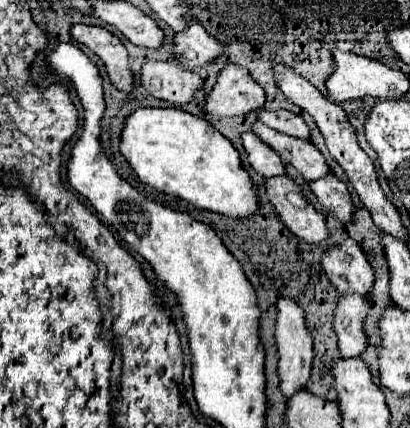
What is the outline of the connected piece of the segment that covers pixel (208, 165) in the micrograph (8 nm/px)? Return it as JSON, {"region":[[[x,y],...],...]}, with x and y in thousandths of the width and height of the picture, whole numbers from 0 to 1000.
{"region":[[[341,250],[322,259],[298,297],[293,357],[332,400],[346,428],[395,451],[454,465],[483,488],[532,493],[556,507],[610,507],[624,493],[624,446],[610,428],[605,404],[590,395],[585,362],[571,339],[502,278],[488,278],[459,259],[444,259],[434,250]]]}

